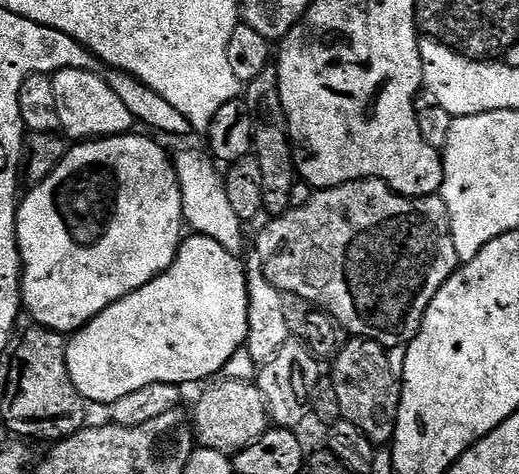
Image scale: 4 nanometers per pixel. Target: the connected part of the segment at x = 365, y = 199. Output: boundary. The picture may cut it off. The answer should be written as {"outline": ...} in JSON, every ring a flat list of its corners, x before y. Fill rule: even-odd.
{"outline":[[374,179,347,181,344,185,334,185,332,189,320,189,312,192,311,198,305,206,296,209,290,208,285,213,272,216,270,220,271,222,260,231,259,238,255,241,256,250,254,249,254,252,264,269,265,278,272,284,272,287,278,289,280,293,301,295,301,299,322,309,324,313,328,313,330,317,339,322,352,338,373,340,388,351,394,351,398,345,400,347,406,346,415,338,433,295,437,295,440,287,455,274,461,264,457,255,457,247,453,247,451,220,442,196,406,197,395,193,383,181]]}

